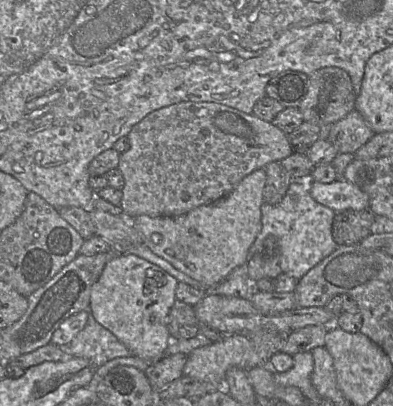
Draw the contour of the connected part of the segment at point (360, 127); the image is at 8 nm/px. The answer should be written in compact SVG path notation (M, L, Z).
M353 110L332 125L327 139L339 153L355 154L374 134L363 116L357 110Z

